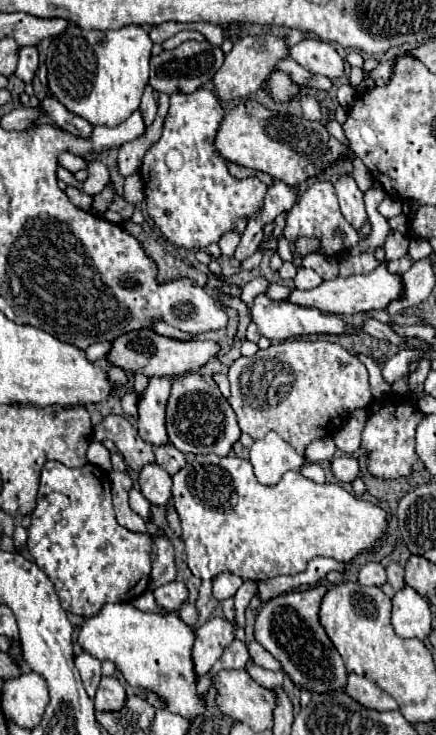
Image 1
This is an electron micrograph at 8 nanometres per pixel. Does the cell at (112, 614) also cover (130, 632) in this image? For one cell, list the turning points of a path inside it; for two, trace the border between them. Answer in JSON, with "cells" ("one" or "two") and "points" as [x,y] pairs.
{"cells":"one","points":[[116,630]]}

